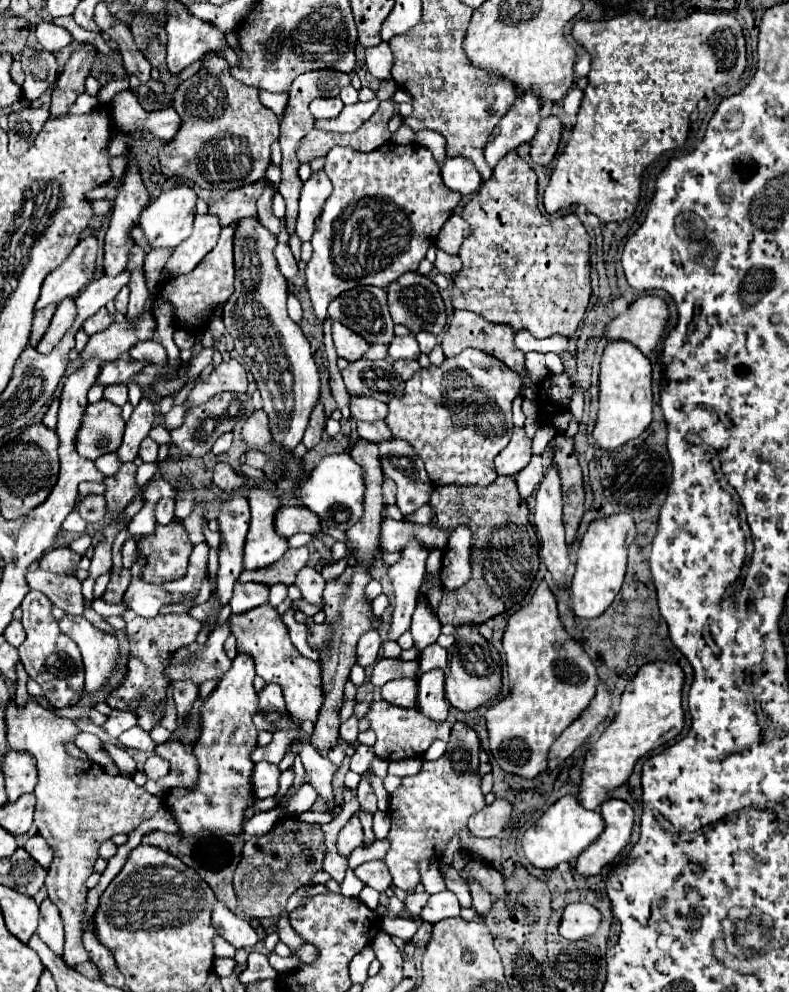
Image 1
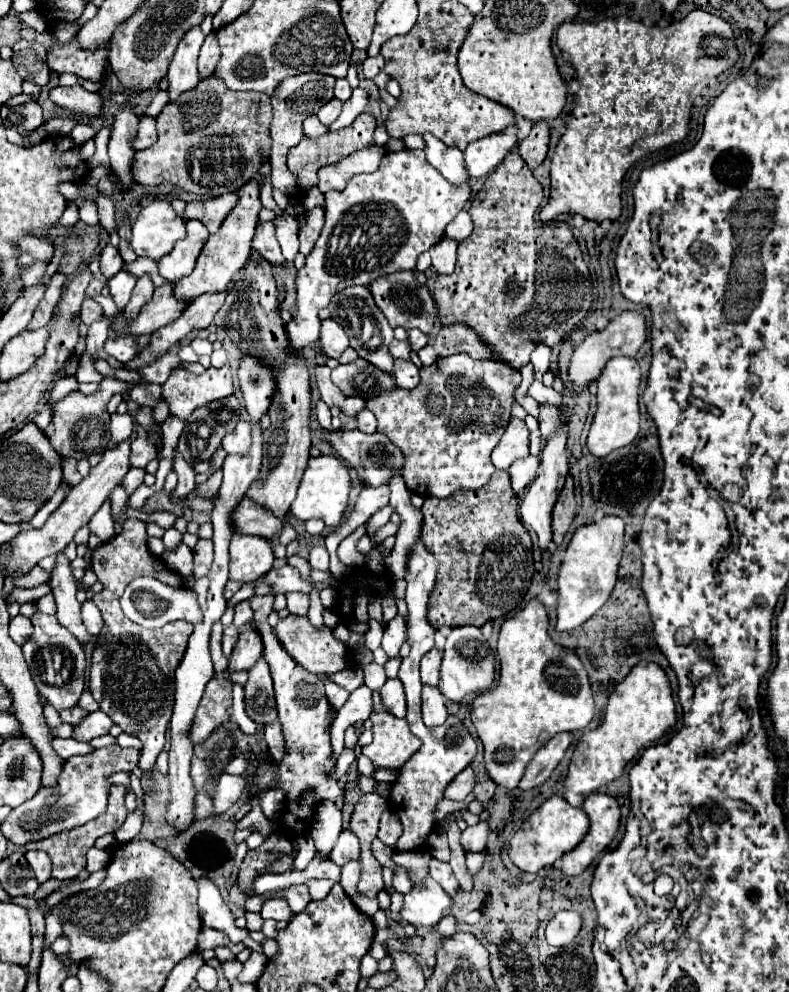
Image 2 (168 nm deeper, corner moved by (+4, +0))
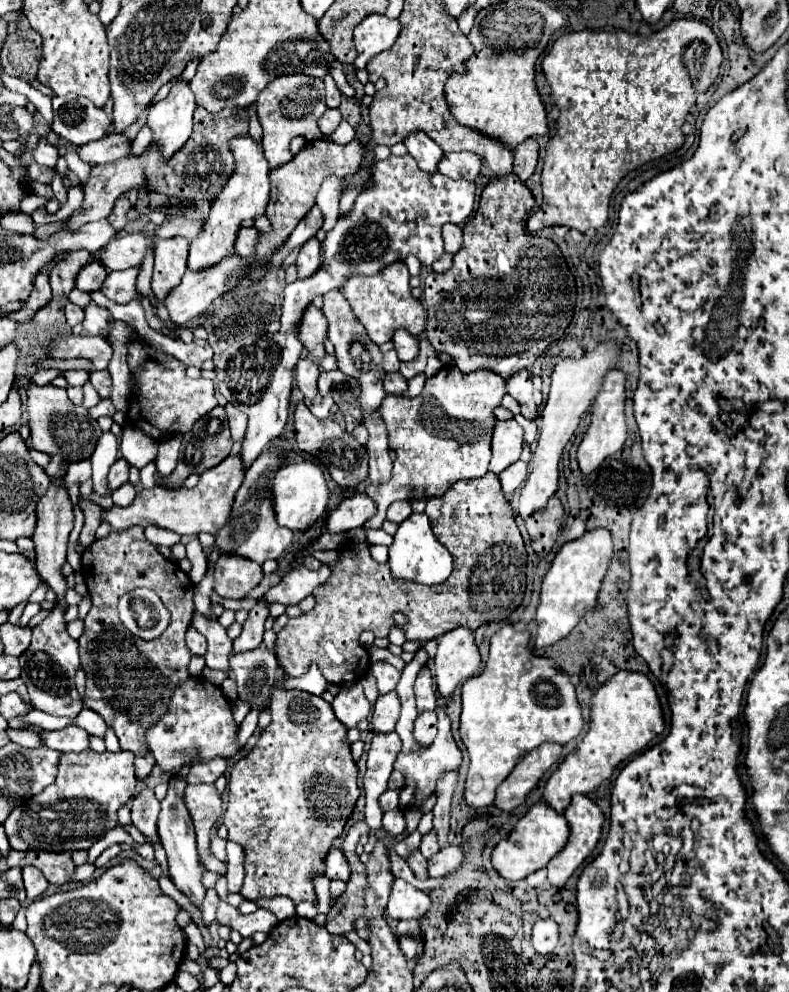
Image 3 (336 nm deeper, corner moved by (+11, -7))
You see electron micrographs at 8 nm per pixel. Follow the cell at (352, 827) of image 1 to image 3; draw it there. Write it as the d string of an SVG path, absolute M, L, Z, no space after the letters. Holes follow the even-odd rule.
M333 847L333 853L329 853L329 857L325 859L325 865L327 865L325 875L329 879L341 879L345 883L349 881L349 865L347 865L345 855L341 853L341 849Z

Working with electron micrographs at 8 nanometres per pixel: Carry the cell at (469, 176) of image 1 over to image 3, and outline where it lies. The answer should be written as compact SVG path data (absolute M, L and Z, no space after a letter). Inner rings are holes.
M413 131L403 139L403 143L423 171L429 171L429 173L437 171L437 161L441 159L443 151L441 151L441 147L435 145L433 139L429 139L421 131Z

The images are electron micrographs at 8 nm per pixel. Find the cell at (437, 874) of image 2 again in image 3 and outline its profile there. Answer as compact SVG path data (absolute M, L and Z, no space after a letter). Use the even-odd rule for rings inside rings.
M415 849L413 853L409 853L407 865L409 865L411 871L415 873L415 877L419 877L419 879L423 879L423 881L429 879L429 875L427 875L427 859L421 855L419 849Z

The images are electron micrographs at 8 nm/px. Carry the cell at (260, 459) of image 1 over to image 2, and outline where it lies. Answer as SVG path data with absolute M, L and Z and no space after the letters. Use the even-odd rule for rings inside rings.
M240 420L236 430L230 432L224 442L222 442L222 448L228 452L228 454L248 454L250 450L250 424Z

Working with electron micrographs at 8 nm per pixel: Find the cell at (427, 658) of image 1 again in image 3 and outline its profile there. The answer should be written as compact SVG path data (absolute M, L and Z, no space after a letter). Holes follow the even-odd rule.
M423 667L417 681L415 681L415 697L417 697L417 711L433 711L437 707L437 699L433 693L433 681L431 681L431 673L429 667Z

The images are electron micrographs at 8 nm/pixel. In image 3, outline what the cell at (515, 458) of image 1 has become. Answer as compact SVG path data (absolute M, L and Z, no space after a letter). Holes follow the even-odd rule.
M497 421L493 429L493 459L489 463L489 471L501 473L509 465L513 465L521 457L523 449L523 427L515 421Z

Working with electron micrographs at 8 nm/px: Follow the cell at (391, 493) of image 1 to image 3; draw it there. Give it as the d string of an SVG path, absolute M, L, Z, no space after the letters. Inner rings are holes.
M357 493L345 499L339 509L335 509L327 519L327 529L331 533L351 531L355 527L363 527L367 519L371 519L377 511L377 505L365 493Z

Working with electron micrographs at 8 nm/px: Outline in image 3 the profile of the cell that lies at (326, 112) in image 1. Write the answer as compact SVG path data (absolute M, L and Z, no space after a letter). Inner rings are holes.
M327 109L327 111L319 117L319 129L321 129L321 133L323 133L325 137L329 137L329 135L339 127L341 119L343 119L343 115L341 115L339 109Z

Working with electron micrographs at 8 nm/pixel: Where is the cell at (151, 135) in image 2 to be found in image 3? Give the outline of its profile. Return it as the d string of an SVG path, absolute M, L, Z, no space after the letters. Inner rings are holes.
M111 133L107 137L101 137L97 141L91 141L79 149L79 159L93 165L109 163L121 157L127 157L131 149L131 143L125 135L121 133Z

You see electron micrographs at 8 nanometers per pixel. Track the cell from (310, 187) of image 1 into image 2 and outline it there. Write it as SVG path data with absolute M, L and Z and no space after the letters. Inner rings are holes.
M314 206L304 212L304 218L300 224L300 234L298 234L302 254L310 254L316 238L320 236L322 224L324 224L324 208L322 206Z

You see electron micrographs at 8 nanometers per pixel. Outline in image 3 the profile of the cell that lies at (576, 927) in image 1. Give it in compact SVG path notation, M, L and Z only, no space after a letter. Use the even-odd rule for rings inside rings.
M539 919L533 925L533 947L537 953L547 955L555 949L557 941L559 941L559 929L557 923L553 919Z

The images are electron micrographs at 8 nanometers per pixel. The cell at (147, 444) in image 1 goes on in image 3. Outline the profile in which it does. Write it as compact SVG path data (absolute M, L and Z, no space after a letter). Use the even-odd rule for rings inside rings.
M121 457L117 459L113 465L111 465L111 471L107 475L107 483L109 483L109 489L115 491L119 489L123 483L129 481L129 463Z

